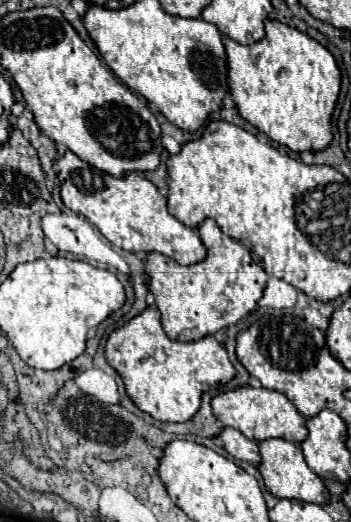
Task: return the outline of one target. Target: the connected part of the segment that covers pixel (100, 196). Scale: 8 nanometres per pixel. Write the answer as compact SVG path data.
M62 152L54 162L56 176L60 180L60 194L64 204L86 216L102 236L116 248L128 252L160 252L174 258L178 264L190 266L206 258L206 246L194 228L184 226L168 212L168 200L158 188L138 172L130 172L124 178L114 178L98 168L92 168L72 152Z

